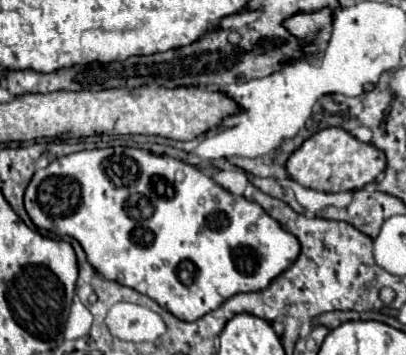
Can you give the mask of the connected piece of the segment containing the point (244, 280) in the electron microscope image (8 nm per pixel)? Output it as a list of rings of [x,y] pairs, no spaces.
[[[107,147],[107,149],[91,149],[91,151],[79,151],[79,153],[71,153],[65,157],[55,159],[53,163],[49,163],[43,169],[37,169],[27,191],[25,191],[25,209],[31,217],[31,221],[45,231],[51,231],[55,235],[61,237],[75,237],[85,255],[87,261],[109,281],[117,281],[121,285],[127,285],[147,297],[151,297],[153,301],[157,301],[163,309],[171,311],[177,319],[181,321],[195,321],[199,317],[203,317],[205,313],[217,309],[223,301],[227,301],[229,297],[237,295],[237,293],[247,293],[247,291],[261,291],[265,287],[271,285],[271,281],[281,275],[285,269],[289,269],[289,265],[293,265],[293,261],[299,257],[301,245],[297,241],[297,237],[293,237],[293,233],[281,229],[281,225],[269,217],[265,213],[265,209],[261,209],[261,205],[247,201],[245,197],[235,197],[233,193],[225,191],[221,185],[217,185],[209,175],[205,175],[201,169],[177,161],[169,155],[155,155],[151,151],[145,149],[135,149],[135,147]]]

